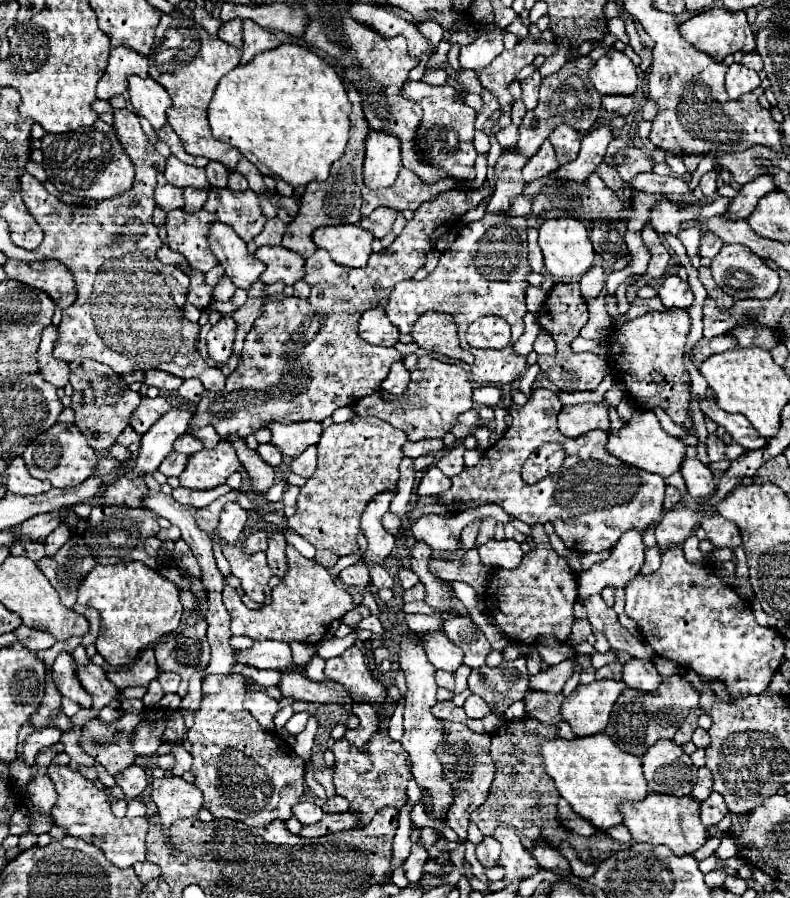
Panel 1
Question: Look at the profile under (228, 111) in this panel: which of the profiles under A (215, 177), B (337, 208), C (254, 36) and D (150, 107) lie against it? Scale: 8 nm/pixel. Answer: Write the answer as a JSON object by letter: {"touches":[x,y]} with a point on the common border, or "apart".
{"A":"apart","B":{"touches":[345,144]},"C":{"touches":[260,53]},"D":"apart"}

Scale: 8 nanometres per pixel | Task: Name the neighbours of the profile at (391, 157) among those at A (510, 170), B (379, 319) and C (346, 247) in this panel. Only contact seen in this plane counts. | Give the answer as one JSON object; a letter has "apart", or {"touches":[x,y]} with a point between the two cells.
{"A":"apart","B":"apart","C":"apart"}

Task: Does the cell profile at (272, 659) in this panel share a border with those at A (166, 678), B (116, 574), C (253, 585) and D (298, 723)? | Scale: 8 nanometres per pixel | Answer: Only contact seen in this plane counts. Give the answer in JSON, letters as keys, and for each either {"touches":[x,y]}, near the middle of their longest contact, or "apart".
{"A":"apart","B":"apart","C":"apart","D":"apart"}

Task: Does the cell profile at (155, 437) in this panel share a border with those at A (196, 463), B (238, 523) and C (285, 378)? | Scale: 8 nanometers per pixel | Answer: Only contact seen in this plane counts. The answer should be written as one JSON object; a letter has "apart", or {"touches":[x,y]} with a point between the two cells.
{"A":"apart","B":"apart","C":{"touches":[191,418]}}

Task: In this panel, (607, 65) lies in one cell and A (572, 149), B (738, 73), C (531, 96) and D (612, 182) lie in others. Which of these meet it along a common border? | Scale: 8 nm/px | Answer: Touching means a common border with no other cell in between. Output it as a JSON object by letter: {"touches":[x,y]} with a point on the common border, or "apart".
{"A":"apart","B":"apart","C":"apart","D":"apart"}

